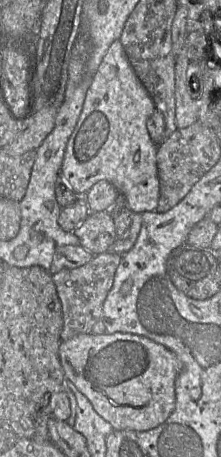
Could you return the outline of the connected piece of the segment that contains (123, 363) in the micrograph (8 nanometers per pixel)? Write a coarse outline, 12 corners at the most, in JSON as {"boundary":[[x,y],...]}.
{"boundary":[[147,337],[60,343],[65,378],[114,430],[175,409],[181,363]]}

